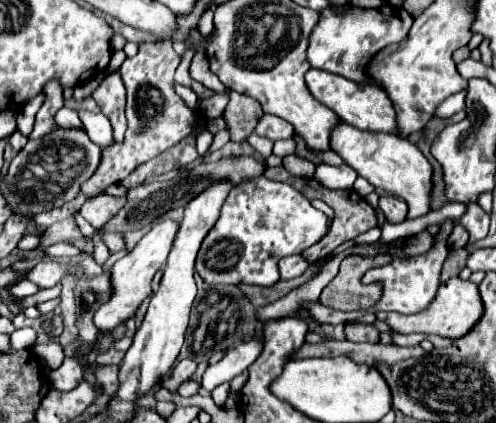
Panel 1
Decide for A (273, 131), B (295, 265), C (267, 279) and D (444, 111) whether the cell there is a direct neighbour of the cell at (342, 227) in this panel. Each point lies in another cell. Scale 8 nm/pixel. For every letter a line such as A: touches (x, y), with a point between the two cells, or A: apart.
A: apart
B: touches (306, 258)
C: touches (287, 184)
D: apart

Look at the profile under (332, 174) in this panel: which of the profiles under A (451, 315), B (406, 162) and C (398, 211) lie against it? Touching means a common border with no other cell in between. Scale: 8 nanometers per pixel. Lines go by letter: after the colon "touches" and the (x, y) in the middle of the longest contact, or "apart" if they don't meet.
A: apart
B: touches (352, 169)
C: apart

